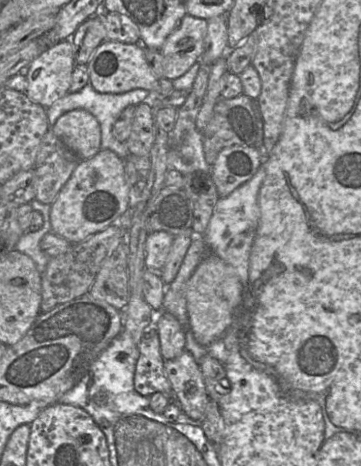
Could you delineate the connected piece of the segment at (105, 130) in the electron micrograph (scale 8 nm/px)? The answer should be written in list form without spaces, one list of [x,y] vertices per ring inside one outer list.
[[[88,83],[79,92],[69,92],[50,107],[46,108],[49,123],[52,126],[60,116],[66,112],[84,109],[90,112],[99,122],[101,127],[101,147],[116,153],[123,161],[130,154],[125,143],[118,141],[113,134],[113,126],[122,111],[128,106],[137,106],[150,99],[151,93],[144,89],[134,89],[125,93],[109,94],[97,92],[91,83]]]

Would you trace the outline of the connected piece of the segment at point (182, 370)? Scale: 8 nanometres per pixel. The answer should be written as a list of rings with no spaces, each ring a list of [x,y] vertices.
[[[190,352],[165,360],[164,370],[174,401],[193,422],[200,423],[210,401],[199,362]]]

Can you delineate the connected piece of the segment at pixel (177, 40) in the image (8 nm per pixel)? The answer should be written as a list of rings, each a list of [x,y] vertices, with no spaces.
[[[185,15],[179,26],[167,37],[160,52],[165,59],[165,78],[174,80],[184,75],[204,51],[208,22]]]

